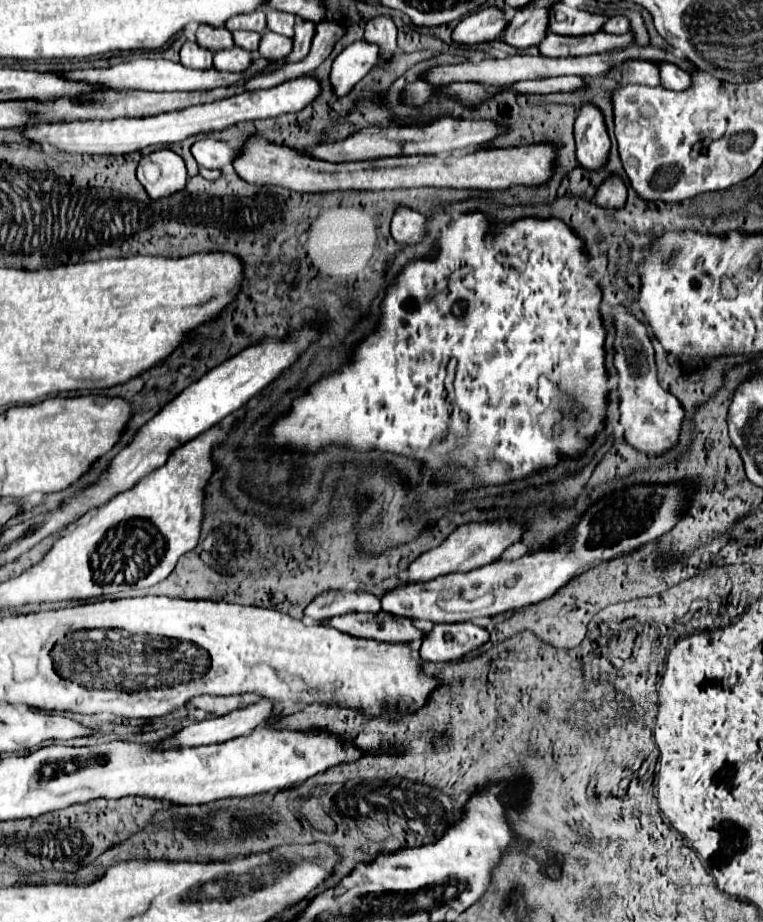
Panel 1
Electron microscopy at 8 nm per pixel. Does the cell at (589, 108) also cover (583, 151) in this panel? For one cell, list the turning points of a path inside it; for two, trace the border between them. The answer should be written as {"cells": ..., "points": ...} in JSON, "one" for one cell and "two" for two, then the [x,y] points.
{"cells":"one","points":[[598,120],[592,143]]}

